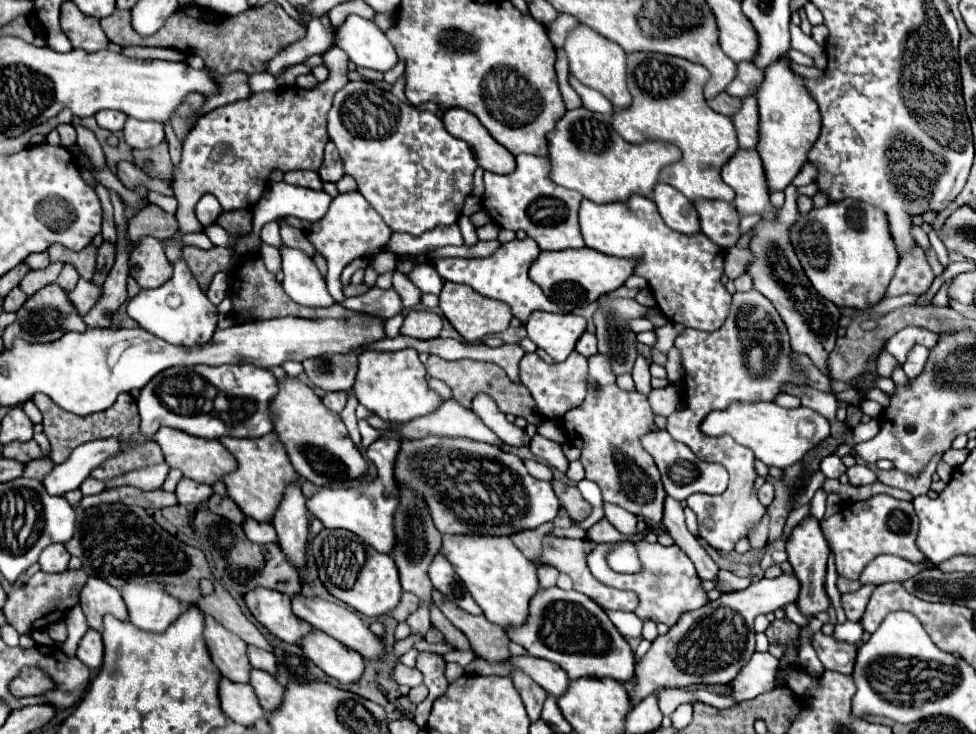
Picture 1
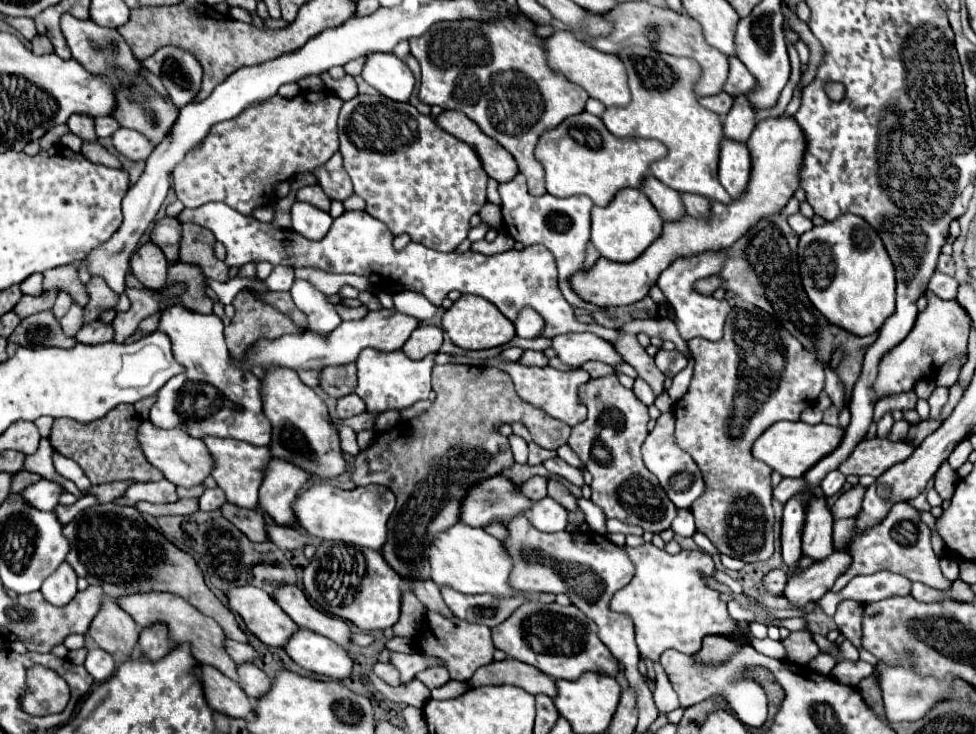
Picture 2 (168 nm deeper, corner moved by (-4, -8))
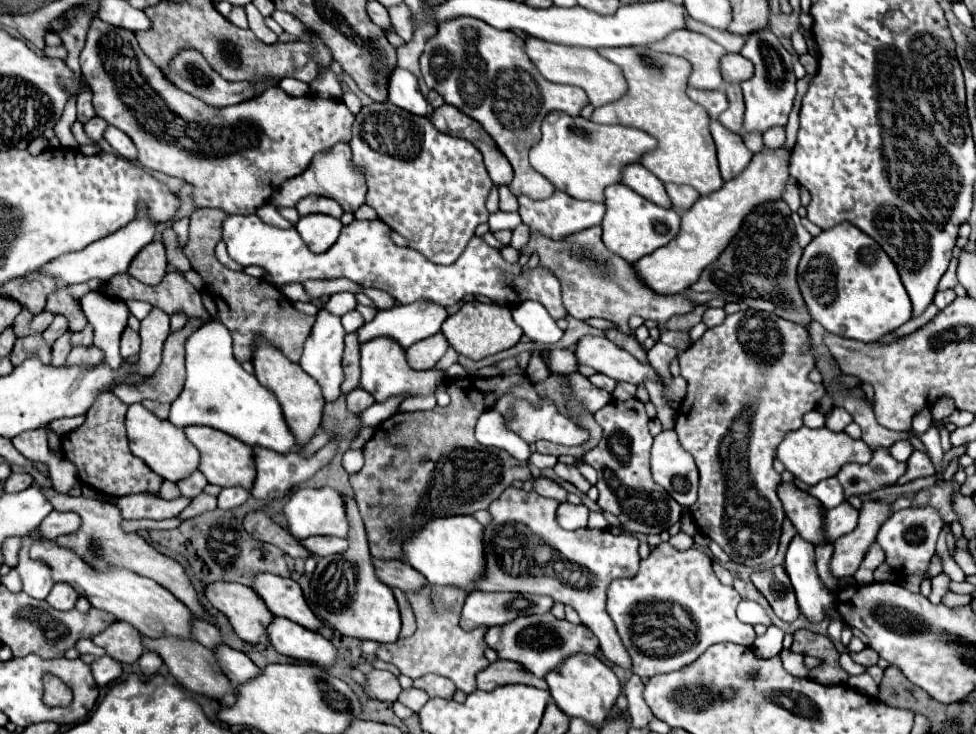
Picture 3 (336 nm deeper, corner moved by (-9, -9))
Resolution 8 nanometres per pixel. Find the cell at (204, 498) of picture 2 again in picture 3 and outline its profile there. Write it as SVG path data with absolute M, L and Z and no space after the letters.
M228 487L228 489L220 491L218 507L220 509L232 509L232 507L242 505L248 497L250 497L250 493L244 491L244 487Z

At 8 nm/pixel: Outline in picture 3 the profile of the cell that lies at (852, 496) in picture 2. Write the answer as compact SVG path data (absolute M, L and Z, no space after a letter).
M840 503L838 507L826 511L822 521L826 541L834 543L836 539L840 539L840 535L852 533L852 529L856 529L856 523L858 523L858 511L848 503Z

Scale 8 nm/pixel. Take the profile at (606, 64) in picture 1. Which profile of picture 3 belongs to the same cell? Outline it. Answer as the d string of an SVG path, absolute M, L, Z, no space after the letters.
M526 35L524 39L526 55L536 65L536 69L552 83L566 83L582 87L594 107L612 103L620 99L626 93L626 79L614 63L602 59L596 49L586 47L564 47L560 43L544 43L544 39L532 39L532 35Z

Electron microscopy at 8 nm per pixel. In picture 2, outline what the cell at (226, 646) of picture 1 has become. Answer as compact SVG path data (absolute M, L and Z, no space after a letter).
M147 592L147 594L133 594L133 596L125 596L125 598L119 598L117 600L121 604L123 610L127 610L133 620L139 624L139 626L147 626L155 620L163 620L167 626L169 626L169 632L171 632L171 642L173 644L183 644L183 642L189 642L191 644L191 652L193 656L201 662L201 664L207 664L207 666L213 666L217 668L219 672L223 672L227 678L239 682L239 674L237 674L237 662L233 658L229 658L227 650L225 650L225 640L227 636L223 634L221 626L213 620L213 618L207 618L205 614L201 614L199 610L195 610L191 604L187 604L183 598L175 596L175 594L163 594L163 592Z

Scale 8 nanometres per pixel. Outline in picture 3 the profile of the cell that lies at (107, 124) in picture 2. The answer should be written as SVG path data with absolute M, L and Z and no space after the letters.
M92 117L88 123L84 123L84 133L86 133L94 143L98 143L98 141L102 139L106 127L108 127L108 123L106 123L104 119L100 119L100 117Z

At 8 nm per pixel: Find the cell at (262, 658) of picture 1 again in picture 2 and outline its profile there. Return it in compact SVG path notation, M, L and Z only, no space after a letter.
M227 640L225 648L227 648L229 656L237 664L253 664L257 660L257 652L249 644L241 644L241 642L235 642L235 640Z

